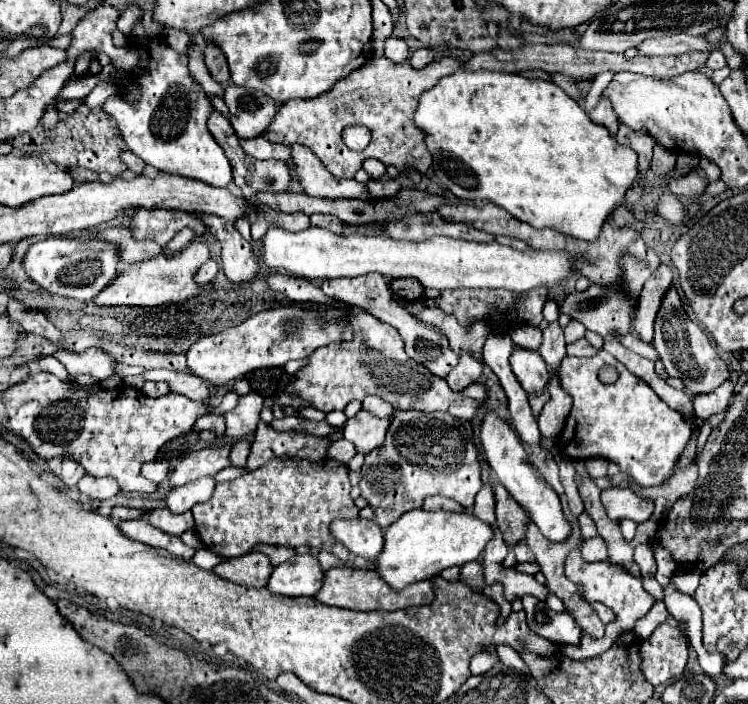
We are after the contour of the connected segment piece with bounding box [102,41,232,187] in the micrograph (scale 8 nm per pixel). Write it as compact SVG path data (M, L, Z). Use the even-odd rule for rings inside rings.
M144 41L140 45L144 47L138 47L140 63L134 71L142 85L140 101L128 105L122 93L118 93L108 97L102 109L116 119L128 149L144 163L170 175L200 179L212 187L226 187L232 181L230 163L222 147L214 141L210 131L206 131L206 115L210 115L212 105L202 87L190 79L186 55L178 55L166 43L148 47Z

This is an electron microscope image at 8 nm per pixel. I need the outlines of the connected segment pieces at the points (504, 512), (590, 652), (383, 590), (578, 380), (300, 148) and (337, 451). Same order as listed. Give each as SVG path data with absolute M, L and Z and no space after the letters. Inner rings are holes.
M494 483L492 489L494 489L494 497L496 497L496 523L504 535L506 545L514 545L524 535L528 515L518 505L518 501L506 491L504 485Z
M572 549L566 557L566 577L572 583L582 583L584 585L584 597L590 601L602 601L604 605L608 605L614 611L614 621L610 621L606 625L606 635L598 641L589 641L589 635L584 635L580 638L578 647L566 647L562 645L560 651L568 657L568 659L582 659L582 657L594 657L598 653L604 653L622 631L630 631L634 627L634 623L638 619L642 619L650 607L654 605L654 597L650 593L646 593L642 589L642 583L638 577L632 577L628 571L622 571L620 567L614 567L612 563L600 561L600 563L588 563L580 557L580 553L576 549Z
M332 567L326 571L322 579L320 591L314 595L316 601L324 605L336 605L344 609L356 609L356 611L398 611L398 609L408 609L408 607L422 607L434 599L430 581L422 583L412 583L406 587L406 591L390 591L378 575L366 569L356 569L356 567Z
M602 349L592 359L564 357L552 373L558 377L560 387L572 397L566 429L560 435L560 447L568 459L604 457L616 463L620 471L640 487L662 485L670 477L682 447L690 439L690 423L686 423L684 415L670 409L652 387ZM602 365L616 365L620 379L612 385L604 385L598 379L598 369Z
M290 145L292 149L292 163L296 169L296 179L302 185L304 193L314 197L356 197L364 201L372 201L370 195L366 195L366 187L356 181L348 179L336 179L328 173L328 169L320 163L320 159L304 145Z
M336 439L328 445L328 453L326 453L326 459L336 459L340 463L348 463L352 457L354 457L354 445L346 443L344 439Z

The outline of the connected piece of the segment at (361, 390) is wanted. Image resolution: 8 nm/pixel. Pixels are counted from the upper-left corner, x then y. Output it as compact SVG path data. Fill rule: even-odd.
M360 309L352 311L348 325L354 339L350 342L330 343L314 351L312 357L308 357L308 365L298 369L294 373L294 381L286 385L286 395L302 399L324 413L342 411L354 399L362 401L368 395L376 395L388 401L396 411L442 411L460 421L472 419L478 403L486 399L484 387L478 383L462 391L452 391L444 379L440 379L440 383L422 383L426 377L430 377L430 371L406 355L404 343L394 327L378 321L370 313Z

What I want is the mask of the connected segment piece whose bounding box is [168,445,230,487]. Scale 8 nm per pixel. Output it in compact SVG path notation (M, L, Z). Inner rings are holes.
M230 445L204 447L200 451L190 453L186 459L176 463L174 471L170 471L168 475L170 487L180 487L202 477L214 477L220 469L230 465L228 453L230 453Z

